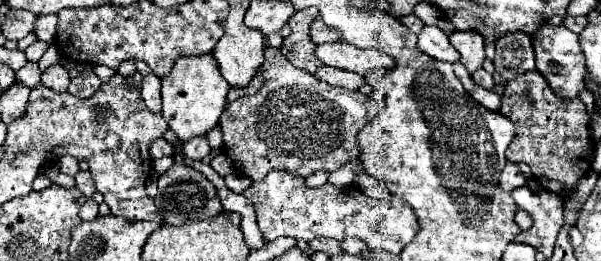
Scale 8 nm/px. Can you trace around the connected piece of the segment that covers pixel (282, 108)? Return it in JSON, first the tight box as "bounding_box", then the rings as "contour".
{"bounding_box":[220,47,380,179],"contour":[[[266,47],[264,63],[258,69],[264,77],[264,85],[248,97],[238,97],[226,105],[226,111],[220,115],[220,129],[224,135],[224,153],[232,159],[234,169],[250,179],[264,179],[272,169],[288,171],[292,175],[308,177],[314,171],[336,171],[344,163],[356,159],[358,153],[358,131],[380,113],[380,103],[360,91],[346,91],[340,87],[326,85],[318,81],[308,71],[294,67],[280,49]]]}

